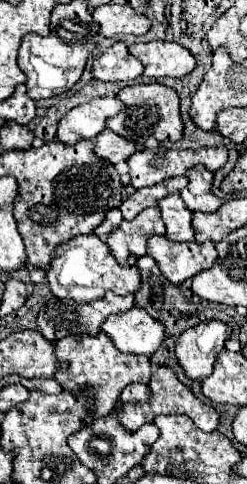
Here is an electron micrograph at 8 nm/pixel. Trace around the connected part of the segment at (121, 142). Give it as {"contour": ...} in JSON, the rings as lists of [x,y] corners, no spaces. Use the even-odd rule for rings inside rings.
{"contour":[[[105,128],[105,130],[97,136],[93,150],[95,150],[95,154],[97,154],[99,158],[117,164],[117,162],[121,162],[121,160],[127,160],[137,148],[135,148],[133,142],[129,142],[129,140],[121,138],[119,134],[113,134],[111,130]]]}

